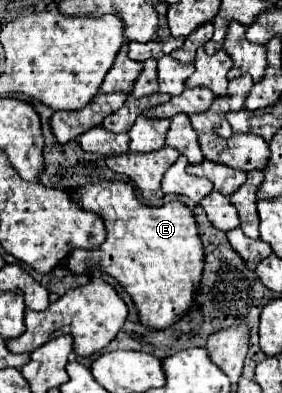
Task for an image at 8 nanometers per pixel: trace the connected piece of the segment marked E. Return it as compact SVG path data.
M98 181L80 187L74 195L78 203L104 219L108 237L94 251L74 249L68 257L68 267L74 273L84 273L96 265L100 271L114 277L132 297L138 309L140 323L154 331L168 329L192 307L194 293L202 279L204 245L192 211L182 201L172 201L162 207L140 203L134 189L120 181Z

